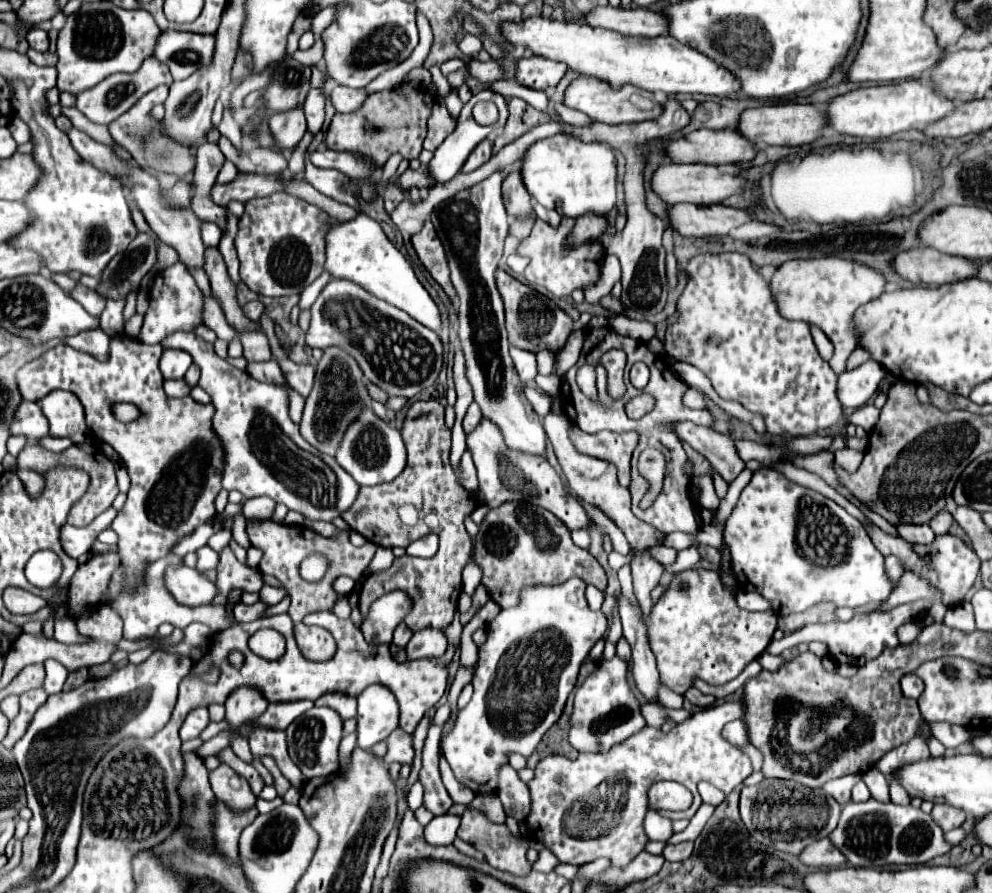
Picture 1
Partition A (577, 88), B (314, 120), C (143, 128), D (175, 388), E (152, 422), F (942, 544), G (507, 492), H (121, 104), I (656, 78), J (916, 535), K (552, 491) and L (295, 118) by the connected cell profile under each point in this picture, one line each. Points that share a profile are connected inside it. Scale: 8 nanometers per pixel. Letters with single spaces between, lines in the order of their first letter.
A
B
C
D
E
F
G K
H
I
J
L

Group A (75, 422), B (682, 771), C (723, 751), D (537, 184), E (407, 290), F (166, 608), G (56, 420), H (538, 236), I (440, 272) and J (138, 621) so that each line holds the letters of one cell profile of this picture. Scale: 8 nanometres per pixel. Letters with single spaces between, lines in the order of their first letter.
A G
B C
D
E
F J
H
I

